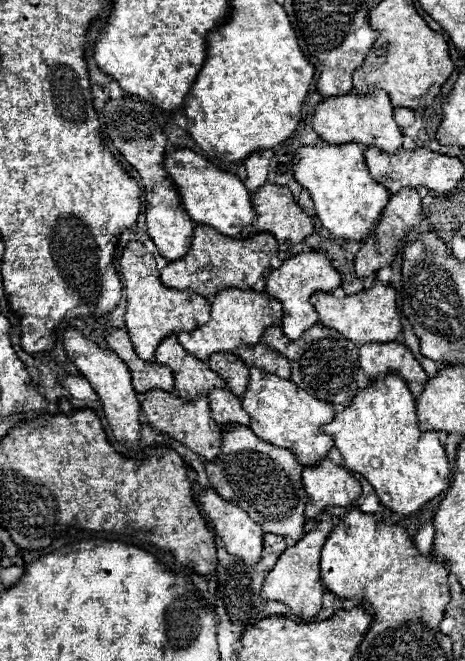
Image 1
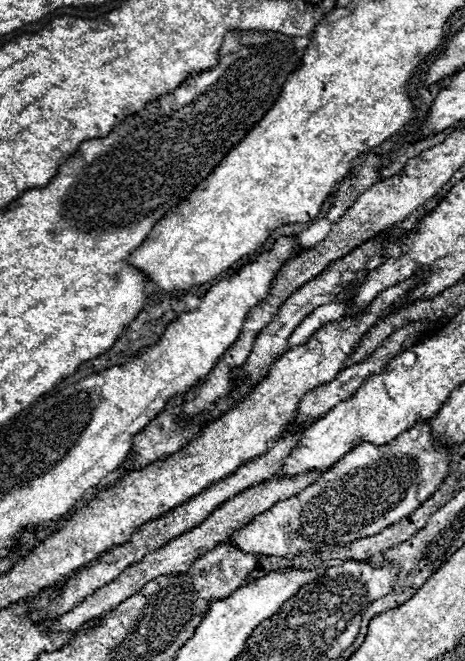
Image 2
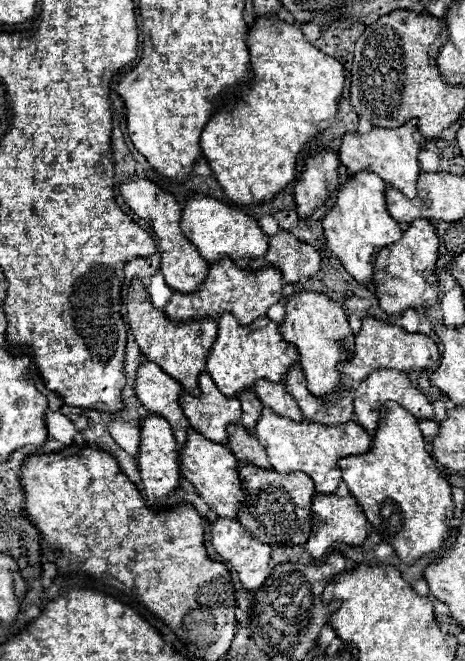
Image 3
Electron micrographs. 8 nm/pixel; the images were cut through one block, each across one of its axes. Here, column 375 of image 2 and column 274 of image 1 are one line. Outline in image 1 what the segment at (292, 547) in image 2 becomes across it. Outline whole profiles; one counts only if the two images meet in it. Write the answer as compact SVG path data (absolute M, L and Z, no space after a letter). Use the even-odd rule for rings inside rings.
M244 426L222 428L222 448L214 462L206 462L206 474L212 488L228 502L234 502L250 514L252 520L260 522L264 534L280 534L300 540L304 536L302 526L306 492L302 486L302 470L298 458L282 446L268 446L260 442L252 430Z

